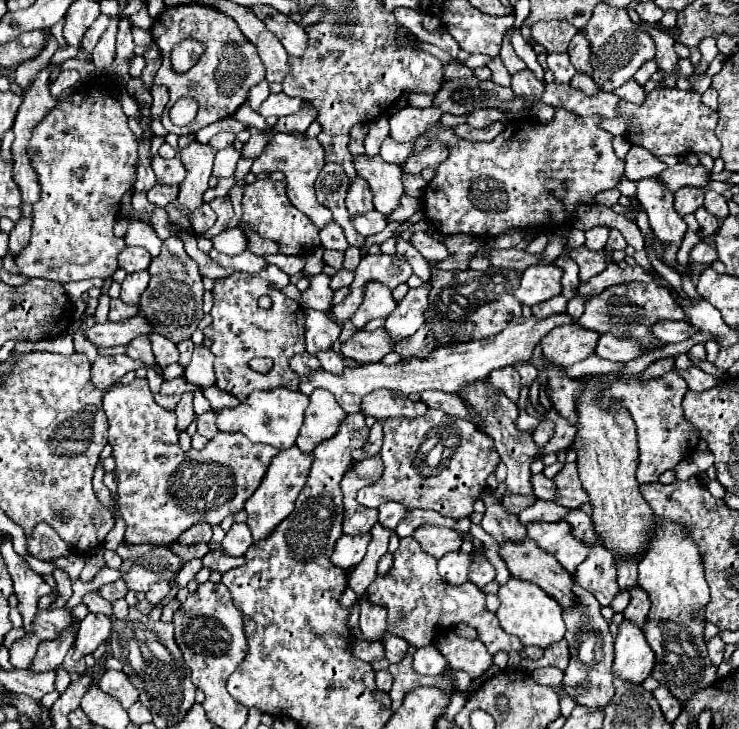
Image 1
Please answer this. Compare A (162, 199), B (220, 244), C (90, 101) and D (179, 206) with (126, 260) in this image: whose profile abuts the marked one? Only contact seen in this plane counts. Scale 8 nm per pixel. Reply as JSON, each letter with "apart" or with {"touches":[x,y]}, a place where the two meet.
{"A":"apart","B":"apart","C":{"touches":[118,255]},"D":"apart"}

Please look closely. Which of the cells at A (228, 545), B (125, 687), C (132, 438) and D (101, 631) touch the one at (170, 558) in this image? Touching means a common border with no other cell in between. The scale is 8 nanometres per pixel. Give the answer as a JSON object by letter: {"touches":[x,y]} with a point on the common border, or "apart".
{"A":"apart","B":"apart","C":{"touches":[160,546]},"D":"apart"}

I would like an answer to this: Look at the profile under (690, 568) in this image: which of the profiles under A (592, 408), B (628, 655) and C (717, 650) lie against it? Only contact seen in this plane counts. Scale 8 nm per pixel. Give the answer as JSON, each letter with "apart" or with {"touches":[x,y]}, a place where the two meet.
{"A":{"touches":[647,544]},"B":{"touches":[650,648]},"C":{"touches":[709,656]}}

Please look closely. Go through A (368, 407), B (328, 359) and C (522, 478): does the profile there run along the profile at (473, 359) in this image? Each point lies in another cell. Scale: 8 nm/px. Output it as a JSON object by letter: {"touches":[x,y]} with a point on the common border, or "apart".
{"A":{"touches":[380,388]},"B":{"touches":[334,374]},"C":{"touches":[471,385]}}

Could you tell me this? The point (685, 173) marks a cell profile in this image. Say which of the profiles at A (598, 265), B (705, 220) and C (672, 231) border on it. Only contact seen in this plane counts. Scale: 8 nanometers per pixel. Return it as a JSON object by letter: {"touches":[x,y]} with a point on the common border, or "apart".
{"A":"apart","B":"apart","C":{"touches":[666,184]}}

